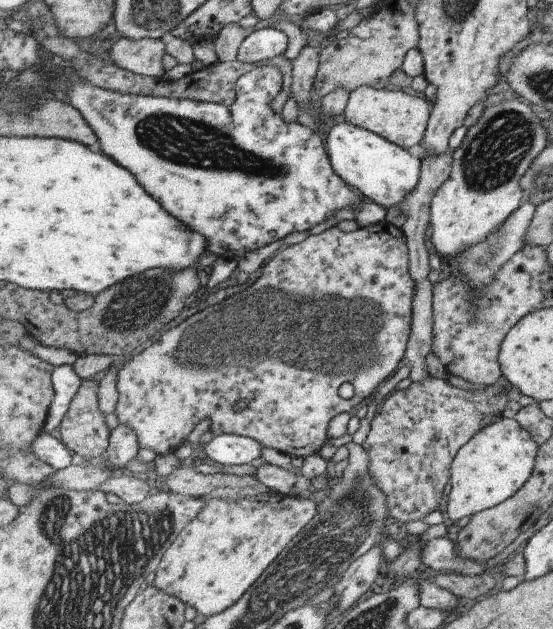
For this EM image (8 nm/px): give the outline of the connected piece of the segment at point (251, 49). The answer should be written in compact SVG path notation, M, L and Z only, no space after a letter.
M261 24L253 29L241 44L238 59L257 64L269 58L277 58L287 50L287 36L281 31Z

